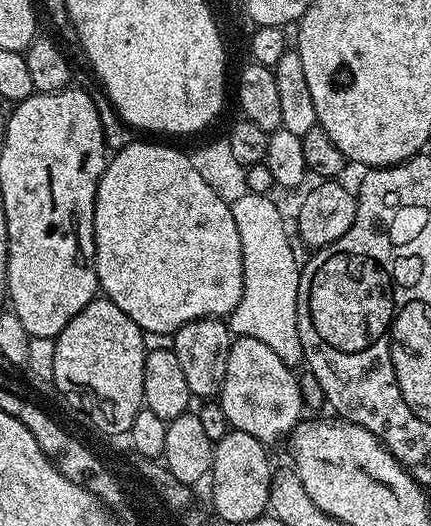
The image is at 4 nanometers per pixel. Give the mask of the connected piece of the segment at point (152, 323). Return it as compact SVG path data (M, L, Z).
M132 142L125 150L114 153L108 159L107 169L99 180L95 195L95 273L99 279L102 295L112 300L139 326L144 333L161 331L174 333L181 326L194 320L208 318L227 318L241 302L243 289L243 263L241 262L241 234L237 234L237 222L233 222L231 205L217 196L216 191L197 174L190 155L178 152L167 144L139 144Z

